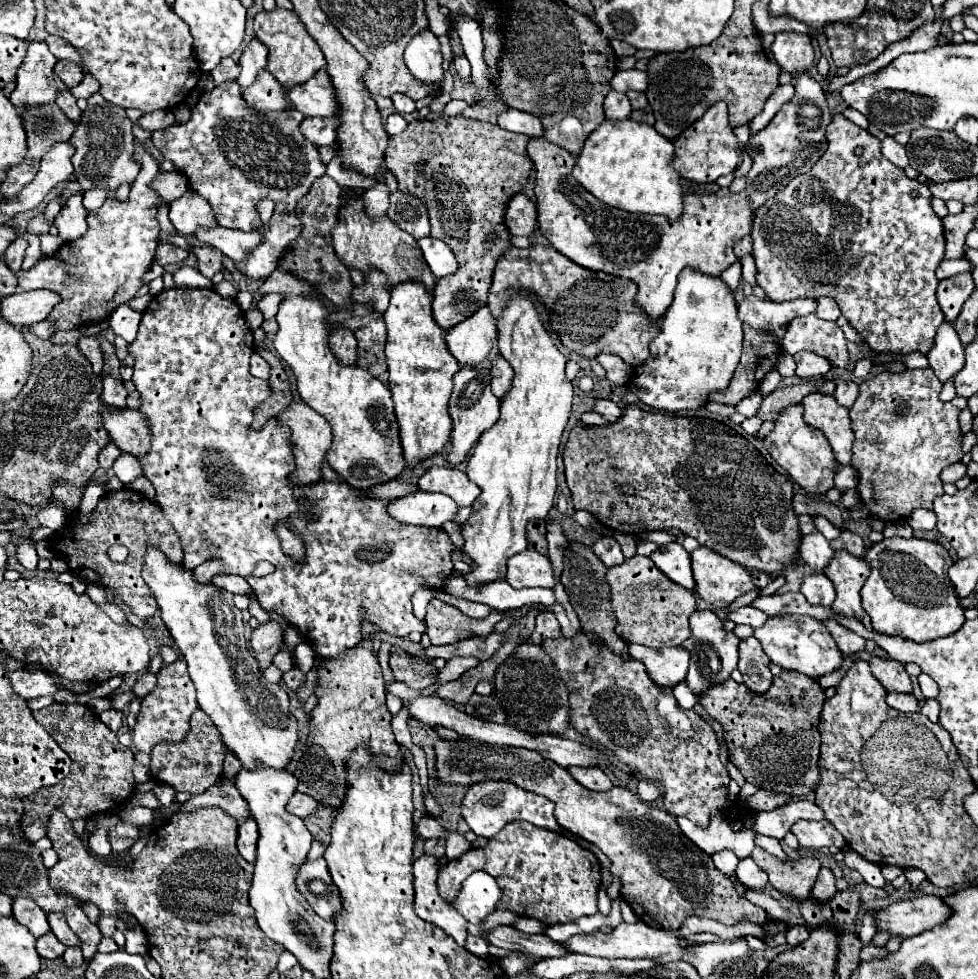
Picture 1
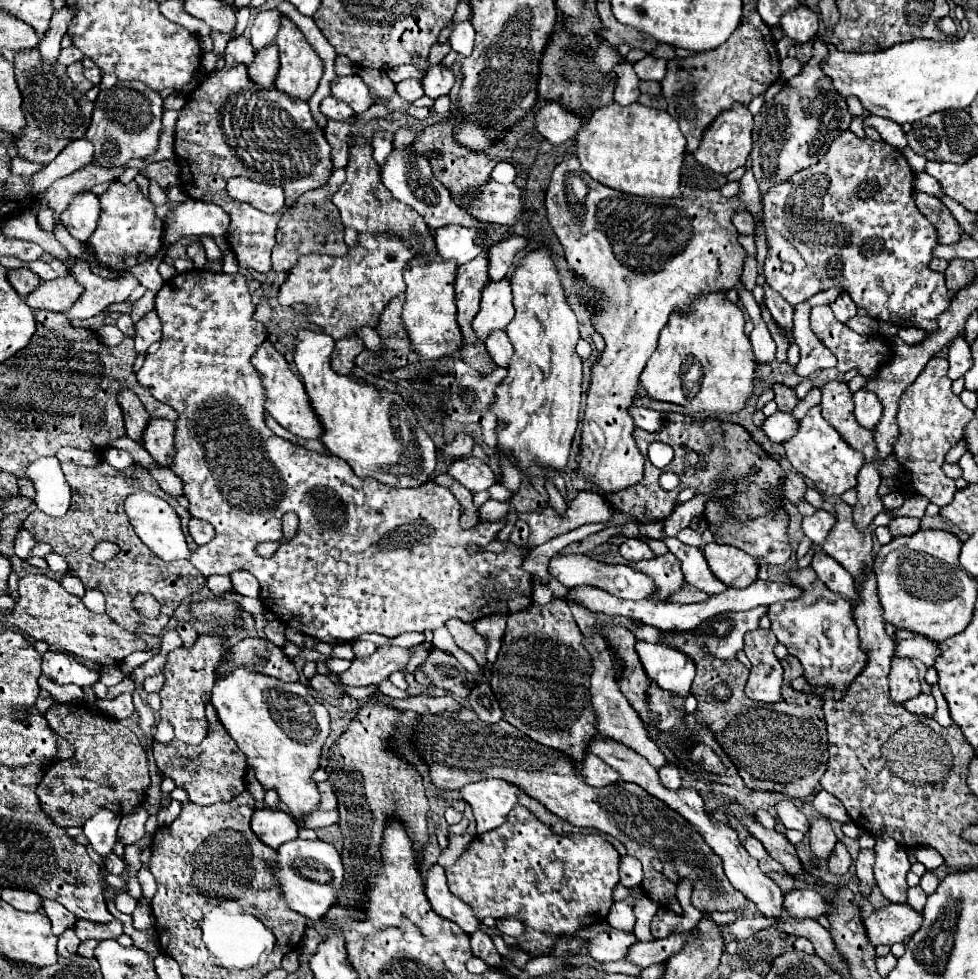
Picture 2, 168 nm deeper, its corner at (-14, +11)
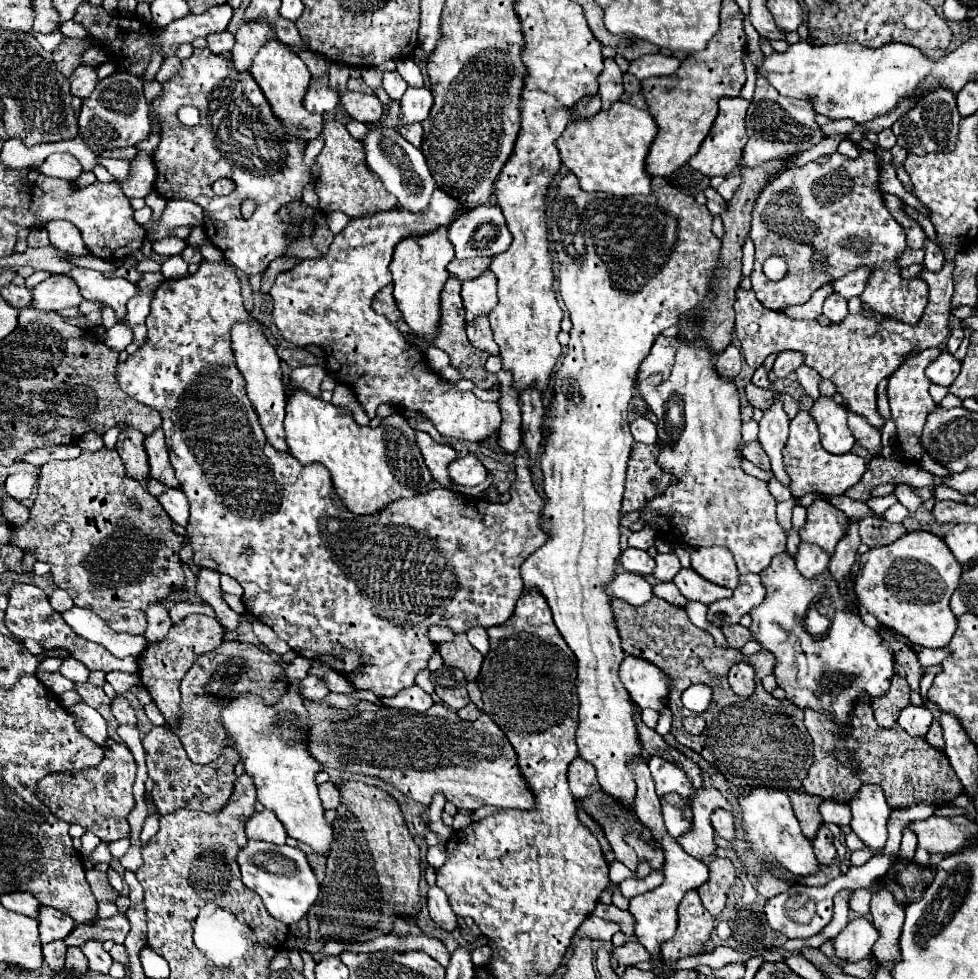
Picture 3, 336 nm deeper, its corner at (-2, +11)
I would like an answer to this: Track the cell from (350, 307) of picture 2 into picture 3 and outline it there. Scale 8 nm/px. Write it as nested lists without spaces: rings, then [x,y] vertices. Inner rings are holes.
[[[436,188],[428,210],[424,210],[422,214],[410,214],[406,210],[396,208],[392,212],[378,212],[378,214],[364,216],[358,220],[350,220],[348,226],[340,234],[334,236],[326,256],[322,256],[318,260],[300,260],[294,268],[280,272],[272,290],[270,290],[270,296],[274,302],[272,316],[274,316],[274,322],[280,330],[280,334],[288,342],[298,344],[298,346],[318,344],[320,348],[324,348],[330,374],[336,378],[336,382],[350,384],[356,390],[358,402],[364,406],[364,410],[370,418],[376,416],[376,408],[382,402],[396,402],[398,406],[408,410],[412,416],[416,412],[424,414],[424,418],[432,420],[436,430],[444,436],[482,442],[490,434],[496,434],[502,424],[498,404],[496,402],[482,402],[472,392],[458,392],[452,384],[442,382],[430,370],[426,356],[422,356],[420,348],[416,348],[414,344],[406,344],[406,340],[398,332],[398,328],[394,328],[394,324],[390,324],[384,316],[378,316],[370,306],[374,294],[392,282],[389,266],[392,252],[400,240],[410,238],[410,236],[426,236],[426,234],[438,230],[440,226],[452,224],[454,220],[458,220],[458,216],[466,216],[466,212],[472,212],[472,208],[466,208],[462,204],[462,200],[458,200],[456,196],[450,196],[450,192]]]

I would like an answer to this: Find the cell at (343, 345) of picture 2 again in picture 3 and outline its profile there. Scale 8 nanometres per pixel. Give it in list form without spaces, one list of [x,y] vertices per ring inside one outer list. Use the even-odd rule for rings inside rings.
[[[300,366],[294,368],[290,374],[290,386],[286,388],[286,394],[290,394],[292,388],[302,388],[310,392],[312,396],[320,396],[320,384],[326,376],[326,370],[320,366]]]

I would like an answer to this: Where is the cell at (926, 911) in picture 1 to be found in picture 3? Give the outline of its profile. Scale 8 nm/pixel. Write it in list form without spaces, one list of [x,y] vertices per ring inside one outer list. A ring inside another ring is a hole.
[[[858,916],[832,942],[834,942],[836,954],[842,960],[856,962],[872,954],[872,948],[878,936],[880,932],[878,928],[874,928],[872,920],[868,920],[866,916]]]

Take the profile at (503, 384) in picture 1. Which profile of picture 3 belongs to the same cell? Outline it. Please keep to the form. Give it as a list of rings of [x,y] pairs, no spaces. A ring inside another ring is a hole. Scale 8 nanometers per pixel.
[[[480,316],[476,318],[474,322],[470,322],[466,326],[466,332],[468,332],[468,340],[474,348],[478,350],[484,350],[492,356],[498,354],[498,344],[494,342],[492,338],[492,332],[490,332],[490,322],[488,322],[488,316]]]

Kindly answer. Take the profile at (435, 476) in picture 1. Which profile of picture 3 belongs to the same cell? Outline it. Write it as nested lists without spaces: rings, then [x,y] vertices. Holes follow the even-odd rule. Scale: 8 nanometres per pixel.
[[[468,454],[466,458],[456,458],[448,466],[448,474],[460,486],[478,486],[486,480],[488,470],[482,466],[482,462],[474,454]]]

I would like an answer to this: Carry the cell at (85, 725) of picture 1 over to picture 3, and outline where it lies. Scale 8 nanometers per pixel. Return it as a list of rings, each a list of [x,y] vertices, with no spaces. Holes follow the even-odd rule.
[[[110,738],[104,748],[104,760],[98,766],[66,774],[48,774],[38,782],[36,796],[50,808],[50,812],[54,812],[54,816],[58,816],[58,820],[80,824],[82,828],[92,830],[100,840],[114,842],[130,834],[126,816],[134,808],[134,774],[136,762],[132,752],[124,744],[118,744]]]

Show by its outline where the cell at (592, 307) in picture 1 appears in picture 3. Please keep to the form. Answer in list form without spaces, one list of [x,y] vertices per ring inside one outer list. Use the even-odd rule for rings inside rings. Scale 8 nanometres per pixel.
[[[478,256],[478,258],[474,258],[474,260],[452,260],[452,262],[448,264],[448,272],[450,272],[452,276],[458,276],[460,280],[474,280],[474,278],[478,278],[482,272],[490,270],[492,260],[494,260],[492,256],[490,256],[490,260],[486,260],[484,256]]]

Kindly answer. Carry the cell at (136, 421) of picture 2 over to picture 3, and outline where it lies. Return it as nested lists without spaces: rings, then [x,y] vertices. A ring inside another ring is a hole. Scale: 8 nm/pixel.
[[[120,424],[122,432],[118,436],[118,444],[116,444],[116,452],[120,454],[122,462],[126,464],[126,472],[128,476],[134,476],[136,480],[144,482],[150,474],[148,468],[148,456],[144,450],[144,438],[140,430],[136,430],[130,424]]]

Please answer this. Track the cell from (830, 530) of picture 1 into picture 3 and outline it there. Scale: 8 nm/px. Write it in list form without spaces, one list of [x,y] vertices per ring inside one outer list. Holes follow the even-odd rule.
[[[776,400],[772,404],[772,408],[768,408],[764,412],[764,416],[760,420],[760,434],[758,434],[758,442],[762,444],[764,452],[768,454],[770,462],[772,462],[774,476],[784,486],[790,486],[788,472],[782,466],[782,448],[788,440],[788,426],[790,426],[790,418],[786,416],[782,402]]]

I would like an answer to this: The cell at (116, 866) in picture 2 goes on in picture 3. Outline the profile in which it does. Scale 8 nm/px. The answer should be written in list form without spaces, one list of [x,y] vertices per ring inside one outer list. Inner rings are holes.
[[[90,868],[90,870],[86,870],[86,878],[88,878],[88,884],[98,900],[116,900],[118,898],[118,894],[112,890],[112,886],[108,882],[106,872]]]

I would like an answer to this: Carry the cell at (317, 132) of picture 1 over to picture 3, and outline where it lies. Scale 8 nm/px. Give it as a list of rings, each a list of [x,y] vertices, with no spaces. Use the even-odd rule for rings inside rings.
[[[328,78],[312,80],[310,88],[304,96],[304,108],[322,116],[332,114],[332,110],[338,106],[338,94],[328,86]]]

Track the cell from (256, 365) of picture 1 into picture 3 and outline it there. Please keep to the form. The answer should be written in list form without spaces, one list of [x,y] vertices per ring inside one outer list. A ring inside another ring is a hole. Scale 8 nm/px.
[[[238,322],[232,326],[232,352],[236,358],[236,366],[240,374],[246,380],[246,394],[258,414],[260,426],[268,438],[268,442],[280,450],[288,452],[286,448],[286,434],[284,434],[284,419],[286,415],[286,393],[282,384],[282,370],[280,370],[280,358],[272,344],[266,340],[266,336],[260,330],[260,324],[248,324]]]

